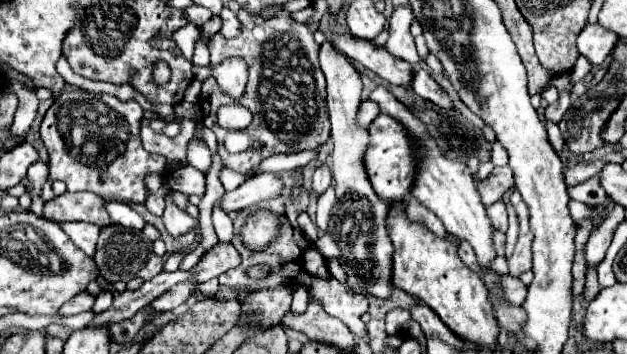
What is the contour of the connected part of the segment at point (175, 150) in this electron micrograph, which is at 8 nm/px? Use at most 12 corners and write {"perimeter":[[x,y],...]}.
{"perimeter":[[192,121],[180,122],[177,138],[141,126],[141,140],[149,152],[185,166]]}

